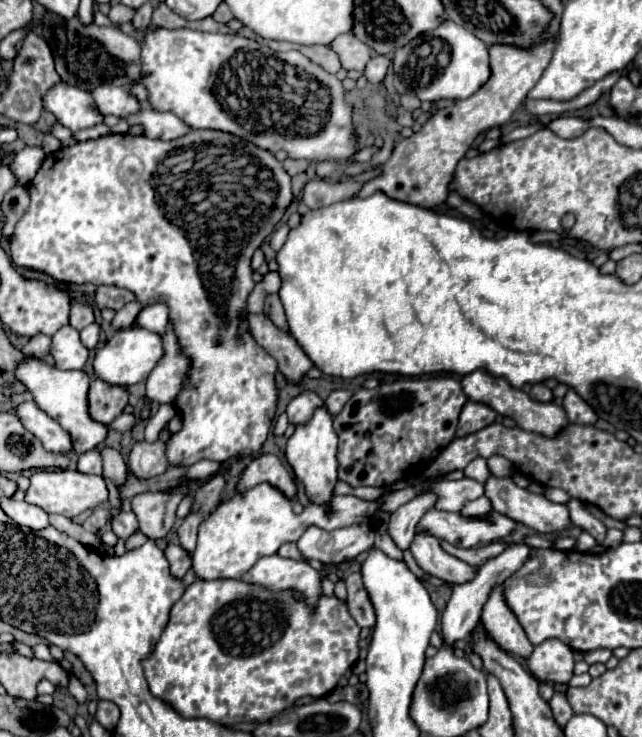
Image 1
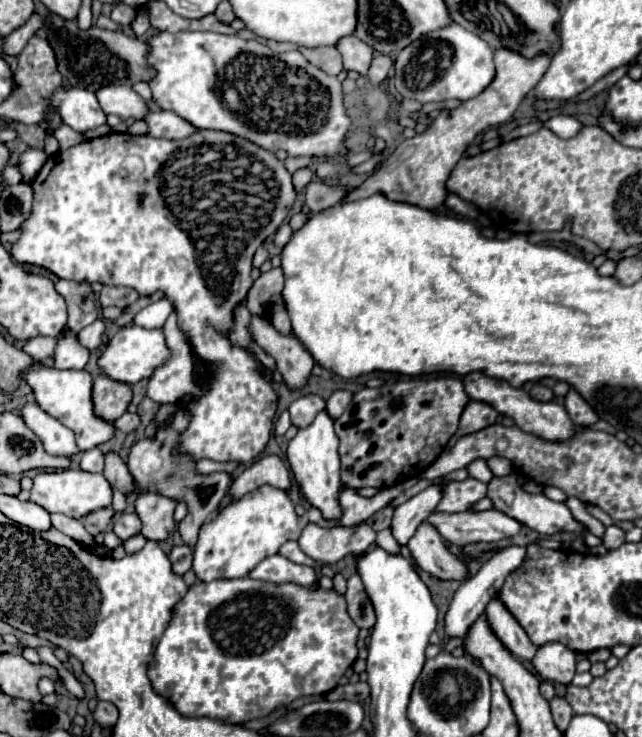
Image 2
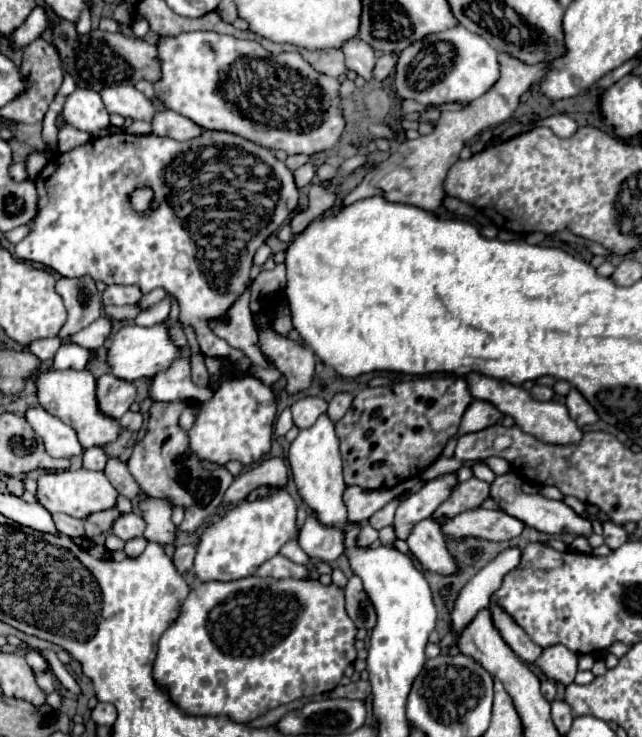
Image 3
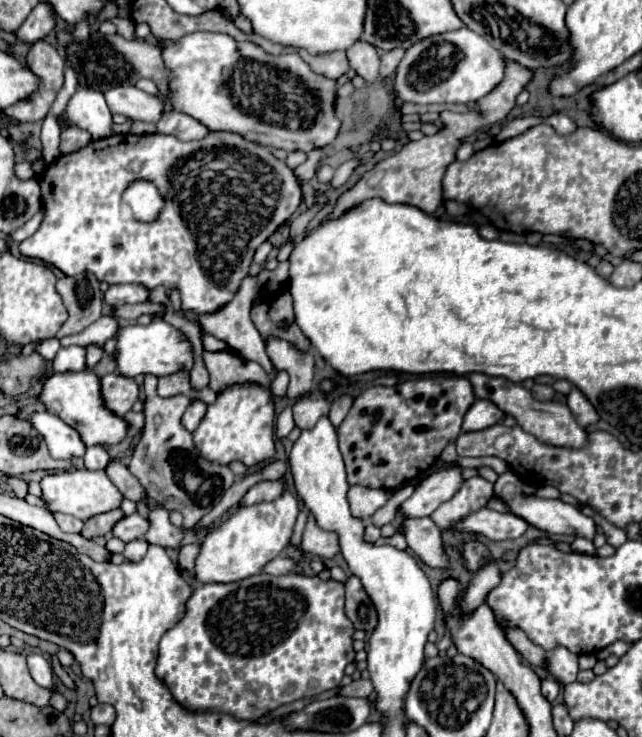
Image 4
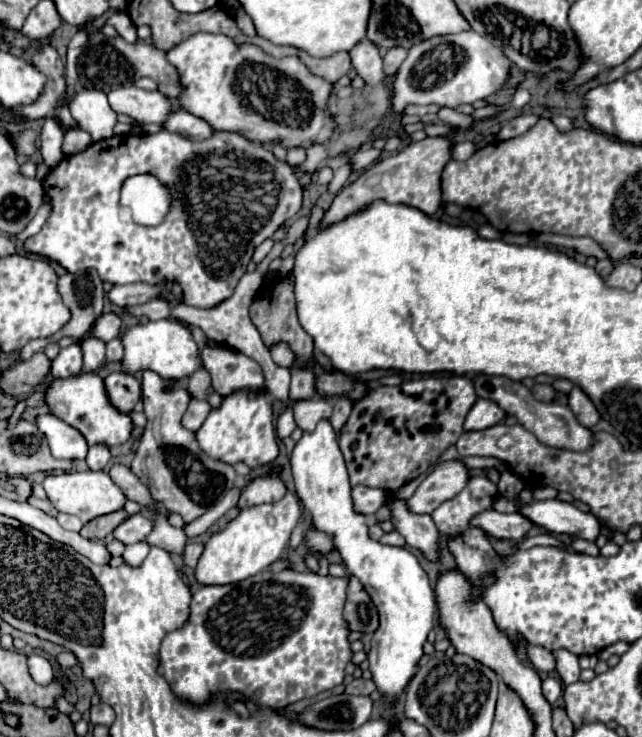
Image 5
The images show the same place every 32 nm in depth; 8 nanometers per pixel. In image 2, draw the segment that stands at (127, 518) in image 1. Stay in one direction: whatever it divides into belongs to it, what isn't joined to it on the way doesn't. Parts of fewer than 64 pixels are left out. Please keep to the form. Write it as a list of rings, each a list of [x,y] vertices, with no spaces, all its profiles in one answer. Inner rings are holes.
[[[120,512],[114,516],[114,534],[120,540],[128,540],[136,534],[142,532],[142,520],[138,518],[136,512]]]

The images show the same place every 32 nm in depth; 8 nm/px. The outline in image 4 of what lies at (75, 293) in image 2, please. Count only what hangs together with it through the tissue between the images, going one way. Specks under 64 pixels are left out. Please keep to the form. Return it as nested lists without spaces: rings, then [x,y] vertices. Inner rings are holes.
[[[64,276],[62,280],[58,280],[56,290],[62,296],[64,306],[70,314],[56,338],[80,334],[84,328],[88,328],[102,316],[104,294],[100,290],[100,280],[88,280],[84,276]]]

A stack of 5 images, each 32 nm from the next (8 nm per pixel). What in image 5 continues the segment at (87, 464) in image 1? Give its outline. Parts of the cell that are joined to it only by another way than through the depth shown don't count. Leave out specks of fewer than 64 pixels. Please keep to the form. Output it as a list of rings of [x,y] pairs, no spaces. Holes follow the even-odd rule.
[[[94,444],[94,446],[90,446],[90,452],[88,452],[86,462],[88,462],[90,470],[102,470],[102,468],[106,468],[106,464],[110,462],[110,458],[112,458],[112,454],[110,454],[108,446],[104,446],[104,444]]]

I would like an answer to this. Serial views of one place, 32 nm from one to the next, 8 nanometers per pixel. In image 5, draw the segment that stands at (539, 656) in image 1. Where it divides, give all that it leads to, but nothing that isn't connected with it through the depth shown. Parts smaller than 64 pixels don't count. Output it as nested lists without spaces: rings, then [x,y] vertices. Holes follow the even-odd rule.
[[[556,650],[556,660],[558,660],[556,670],[564,684],[574,684],[580,680],[580,666],[578,666],[576,654],[572,654],[568,650]]]

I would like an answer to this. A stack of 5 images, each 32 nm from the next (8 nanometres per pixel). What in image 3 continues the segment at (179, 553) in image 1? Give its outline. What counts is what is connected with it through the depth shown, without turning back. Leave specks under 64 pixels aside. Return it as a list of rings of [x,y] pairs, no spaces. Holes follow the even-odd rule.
[[[194,544],[178,546],[176,552],[174,552],[174,564],[176,564],[176,570],[178,570],[180,574],[192,570],[192,566],[194,566],[194,556],[196,556],[196,546],[194,546]]]

